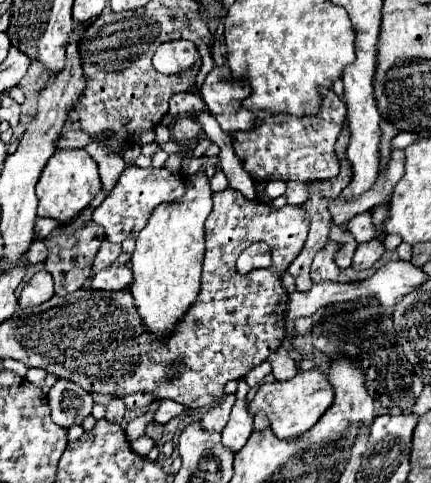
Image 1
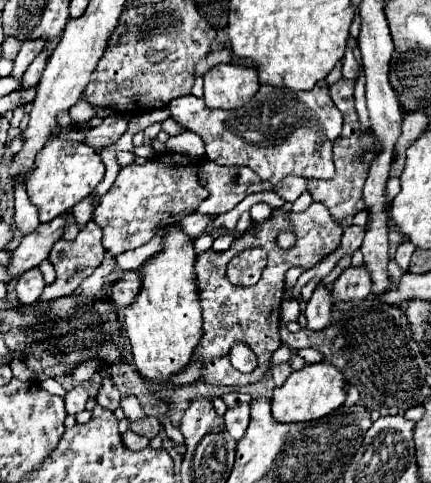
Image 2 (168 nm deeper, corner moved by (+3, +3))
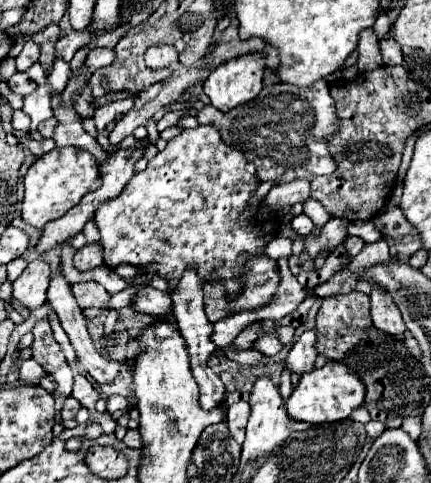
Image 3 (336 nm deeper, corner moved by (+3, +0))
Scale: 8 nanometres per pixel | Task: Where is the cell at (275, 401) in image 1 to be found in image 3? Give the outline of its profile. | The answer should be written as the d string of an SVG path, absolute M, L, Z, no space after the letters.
M331 362L325 364L323 368L315 368L313 372L303 374L285 404L287 404L287 414L293 420L309 424L325 424L349 418L351 410L361 406L363 400L365 400L365 386L361 384L361 380L353 372L349 372L345 364Z

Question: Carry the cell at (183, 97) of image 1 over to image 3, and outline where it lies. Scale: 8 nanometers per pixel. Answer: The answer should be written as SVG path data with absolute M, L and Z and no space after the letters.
M317 80L309 88L297 88L283 82L263 86L261 94L249 104L237 106L229 112L221 112L207 104L197 112L199 124L211 124L221 132L221 140L231 148L237 148L245 154L245 158L255 164L255 178L261 182L289 184L293 180L315 180L317 176L329 176L335 172L335 160L329 152L331 134L341 126L339 116L335 114L335 104L329 94L329 84L325 80Z

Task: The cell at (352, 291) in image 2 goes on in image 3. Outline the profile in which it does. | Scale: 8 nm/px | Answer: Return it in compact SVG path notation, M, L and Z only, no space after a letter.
M351 290L347 294L337 294L337 296L327 296L323 298L323 304L317 312L317 348L319 354L323 354L329 360L341 360L347 350L351 350L359 340L365 338L365 330L371 326L371 316L369 316L369 296Z

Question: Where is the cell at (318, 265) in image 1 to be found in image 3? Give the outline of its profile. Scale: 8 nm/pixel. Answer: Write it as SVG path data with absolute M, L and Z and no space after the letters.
M315 328L305 330L297 342L293 342L289 354L287 354L287 366L291 372L311 372L317 358L317 334Z

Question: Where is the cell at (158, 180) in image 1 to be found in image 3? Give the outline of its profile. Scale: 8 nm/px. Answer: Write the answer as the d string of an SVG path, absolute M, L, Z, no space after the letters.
M197 126L195 130L181 130L173 140L167 142L167 148L159 152L143 172L137 172L125 192L109 204L101 204L95 212L95 224L101 232L101 246L105 250L105 266L115 268L123 262L135 266L157 264L159 276L171 278L171 288L179 282L187 266L195 266L201 282L213 278L211 270L219 270L217 278L227 280L227 294L235 296L241 292L243 282L239 280L239 268L245 264L247 256L263 254L263 246L277 234L277 216L269 210L263 200L253 200L253 192L259 186L255 180L253 164L245 156L223 144L217 128Z

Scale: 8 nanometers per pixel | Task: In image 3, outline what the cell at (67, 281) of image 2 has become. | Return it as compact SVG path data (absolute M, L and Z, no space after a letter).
M87 244L87 246L79 248L75 258L73 258L73 266L79 272L93 270L93 268L97 268L101 264L103 264L103 248L101 248L101 244Z

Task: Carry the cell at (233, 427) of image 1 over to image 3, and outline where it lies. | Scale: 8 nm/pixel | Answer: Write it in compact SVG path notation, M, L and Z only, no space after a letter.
M239 400L227 408L227 426L231 430L231 436L237 440L237 444L243 444L247 418L249 418L249 404L243 400Z

